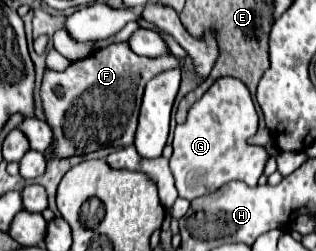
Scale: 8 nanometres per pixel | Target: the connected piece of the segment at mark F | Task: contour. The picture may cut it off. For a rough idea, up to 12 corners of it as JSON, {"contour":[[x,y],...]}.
{"contour":[[116,42],[46,70],[46,158],[134,144],[148,80],[182,68]]}

